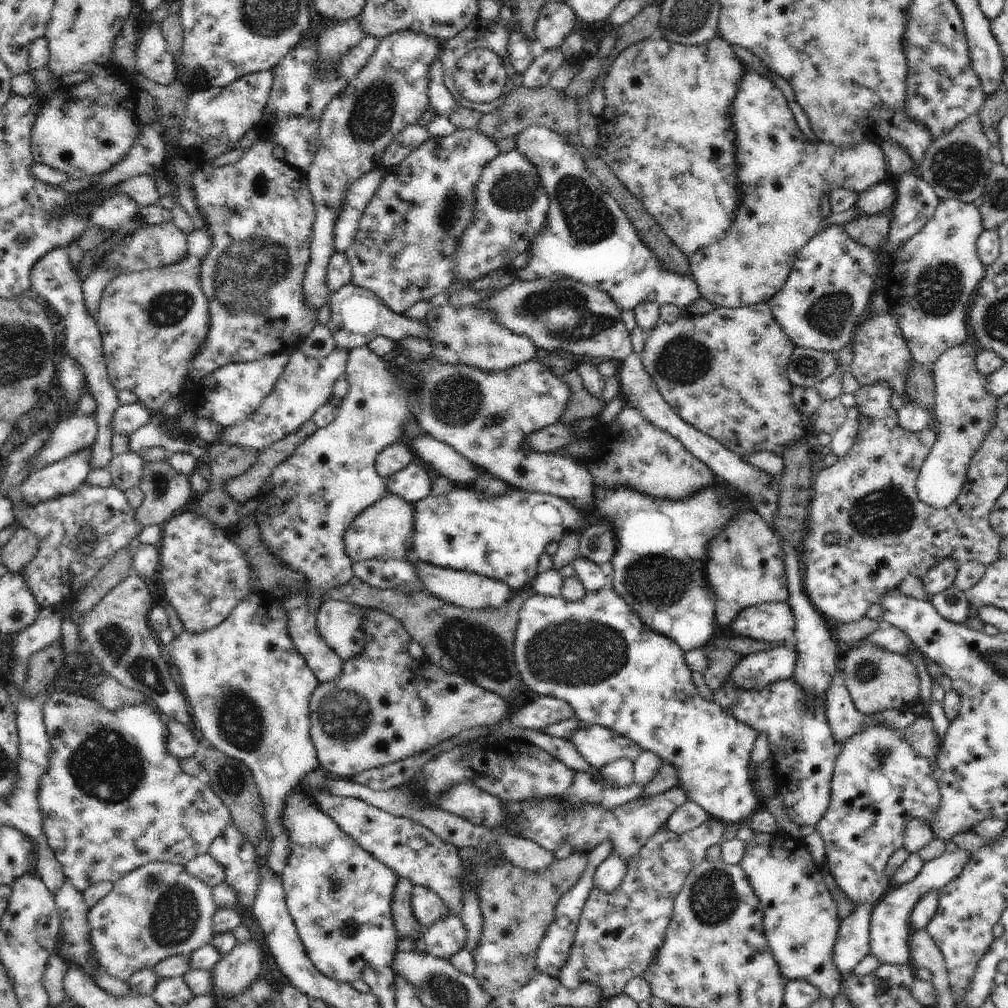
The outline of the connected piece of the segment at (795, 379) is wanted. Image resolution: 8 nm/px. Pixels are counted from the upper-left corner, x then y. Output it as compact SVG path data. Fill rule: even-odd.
M797 347L790 356L787 374L793 387L815 387L839 366L837 355L832 352Z

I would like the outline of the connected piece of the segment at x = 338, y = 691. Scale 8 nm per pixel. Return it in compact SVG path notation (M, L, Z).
M378 609L364 610L362 628L366 632L366 648L362 656L344 661L338 680L318 684L310 696L310 736L316 748L318 763L324 773L339 779L352 779L372 768L406 760L436 744L469 730L490 727L503 720L513 707L497 693L489 692L476 682L450 674L428 660L412 661L408 652L411 637L396 619Z

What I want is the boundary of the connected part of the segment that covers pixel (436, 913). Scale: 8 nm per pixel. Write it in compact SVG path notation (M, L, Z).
M416 885L412 892L411 908L415 920L425 929L446 914L446 906L438 894L423 885Z

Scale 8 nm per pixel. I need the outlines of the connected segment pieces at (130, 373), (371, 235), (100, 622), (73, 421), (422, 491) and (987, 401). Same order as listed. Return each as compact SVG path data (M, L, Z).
M208 226L192 230L187 235L188 252L186 258L176 264L158 269L121 272L102 292L97 315L97 326L102 334L103 354L109 380L118 391L128 390L138 396L150 411L158 412L162 406L181 396L186 376L192 370L192 362L198 356L198 350L204 346L210 330L210 302L202 291L200 272L202 262L212 248L212 236Z
M457 129L443 138L430 138L414 149L403 162L388 169L378 191L366 206L359 221L356 237L345 256L351 265L351 284L370 290L395 314L404 312L420 300L432 301L454 283L454 260L458 244L476 210L474 188L486 164L500 154L496 142L476 129Z
M131 572L84 615L82 620L76 618L79 637L88 644L87 654L100 664L104 674L112 676L126 688L142 692L165 719L176 720L192 728L187 701L170 676L169 666L160 652L160 642L153 637L152 628L148 624L152 603L150 590L144 580Z
M96 411L92 414L84 414L84 416L74 414L54 428L50 440L38 452L38 456L34 456L34 460L30 460L28 468L32 473L44 469L80 450L91 448L95 444L96 438Z
M415 460L400 472L386 477L385 482L389 495L415 504L430 496L436 476L426 465Z
M964 342L942 352L931 367L935 378L932 412L937 419L939 435L919 473L916 489L918 500L934 509L946 509L958 498L960 487L966 483L972 458L986 440L986 434L990 434L990 428L995 426L996 402L999 399L986 392L984 375L976 370L974 364L976 358L974 346Z

